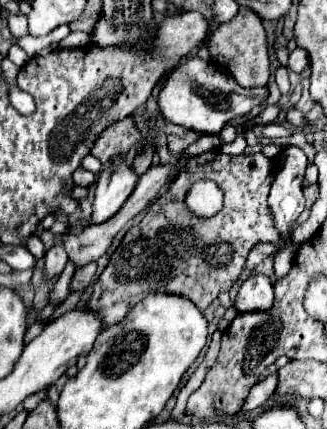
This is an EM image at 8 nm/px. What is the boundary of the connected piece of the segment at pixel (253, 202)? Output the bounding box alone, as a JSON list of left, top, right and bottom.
[87,150,281,326]

